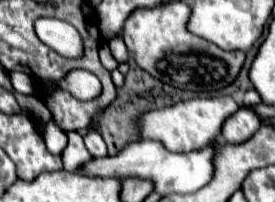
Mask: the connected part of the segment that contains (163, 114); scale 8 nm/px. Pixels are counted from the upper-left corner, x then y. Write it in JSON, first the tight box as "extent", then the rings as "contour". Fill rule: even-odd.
{"extent":[140,97,240,153],"contour":[[[210,97],[210,99],[190,99],[190,101],[182,101],[176,103],[172,107],[166,109],[158,109],[158,111],[150,111],[144,113],[140,117],[140,137],[142,139],[158,139],[166,145],[166,149],[170,151],[178,151],[178,153],[188,153],[188,151],[198,151],[206,145],[210,145],[218,135],[220,135],[220,127],[222,123],[240,109],[240,105],[228,97]]]}

